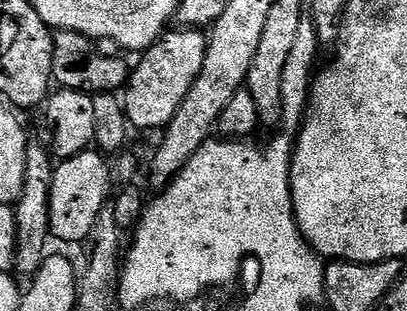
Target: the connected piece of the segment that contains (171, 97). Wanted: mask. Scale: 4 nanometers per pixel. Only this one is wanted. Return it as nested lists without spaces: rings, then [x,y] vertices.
[[[177,27],[172,31],[166,31],[140,54],[141,62],[135,65],[130,72],[129,84],[123,90],[123,104],[125,114],[129,120],[130,126],[137,129],[157,129],[164,130],[165,126],[171,123],[175,111],[187,99],[187,91],[191,91],[191,83],[199,79],[199,71],[203,71],[203,55],[205,54],[206,34],[200,29],[190,29],[188,27]]]

